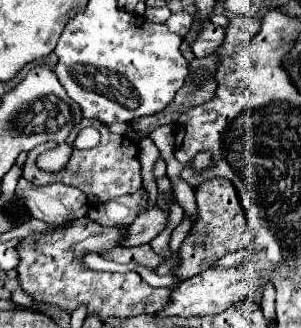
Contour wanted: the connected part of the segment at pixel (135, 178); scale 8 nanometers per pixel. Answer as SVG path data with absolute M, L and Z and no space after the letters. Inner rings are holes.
M85 119L79 127L75 127L71 131L71 137L67 139L71 145L79 133L81 127L87 127L87 125L93 125L99 133L101 133L101 141L97 147L93 149L73 149L67 165L61 169L61 171L41 171L37 167L37 157L49 149L55 149L57 145L55 143L47 143L47 145L37 145L35 149L31 149L27 153L27 161L23 165L23 177L27 181L31 181L33 185L49 185L49 183L65 183L65 185L73 185L77 189L81 189L89 203L91 205L101 205L101 203L107 203L109 199L115 199L115 197L121 197L121 195L131 195L135 191L141 189L141 163L139 163L139 149L135 143L123 143L123 137L121 135L113 135L107 131L107 127L103 127L99 121L95 119ZM79 165L97 165L97 181L89 181L89 175L83 173L83 169Z

